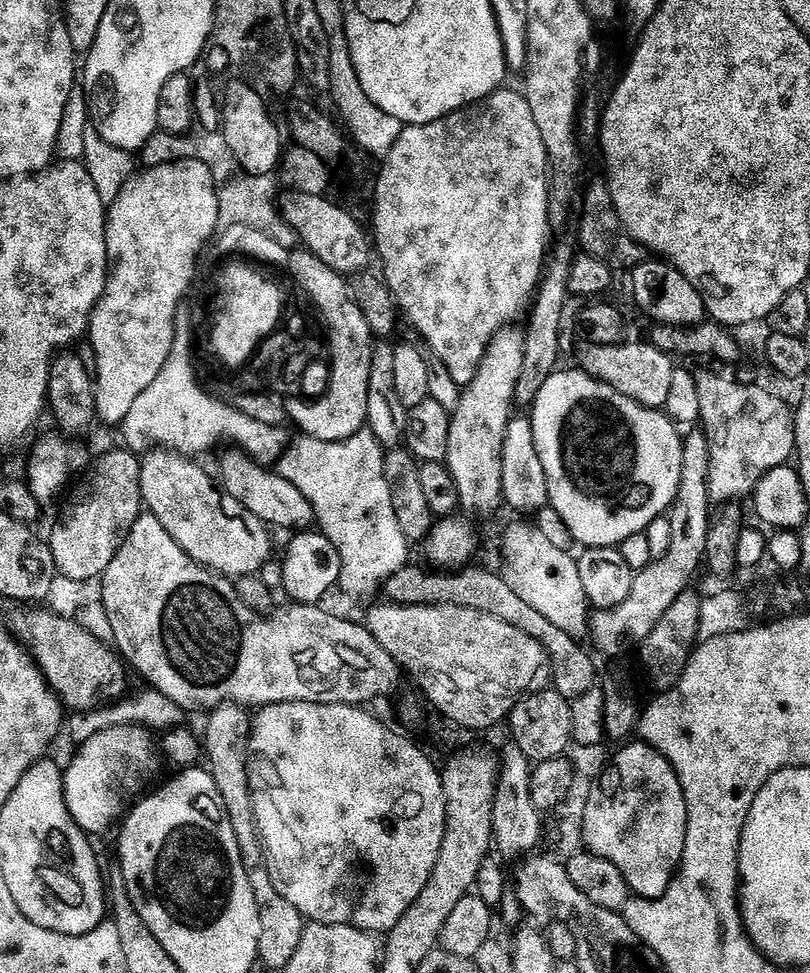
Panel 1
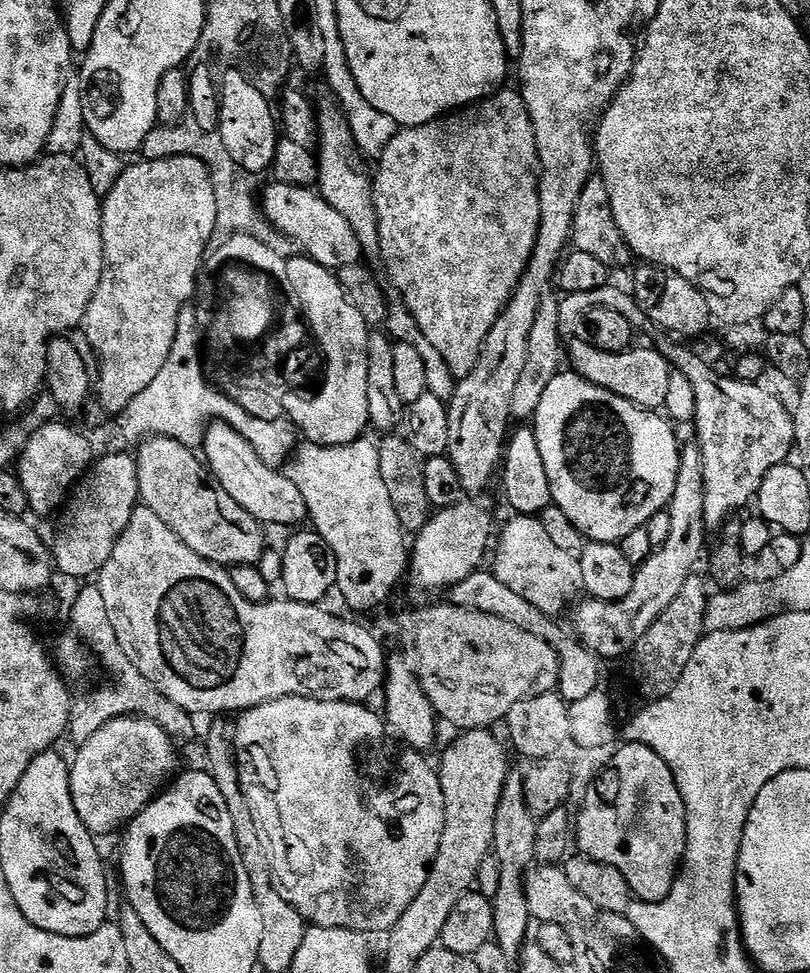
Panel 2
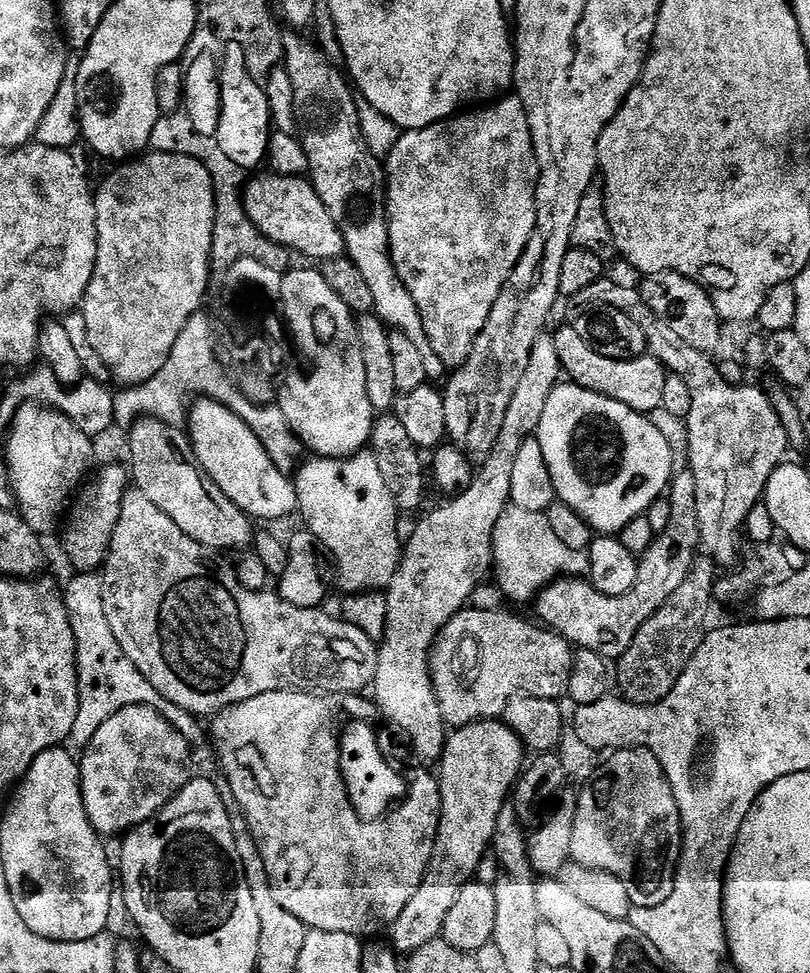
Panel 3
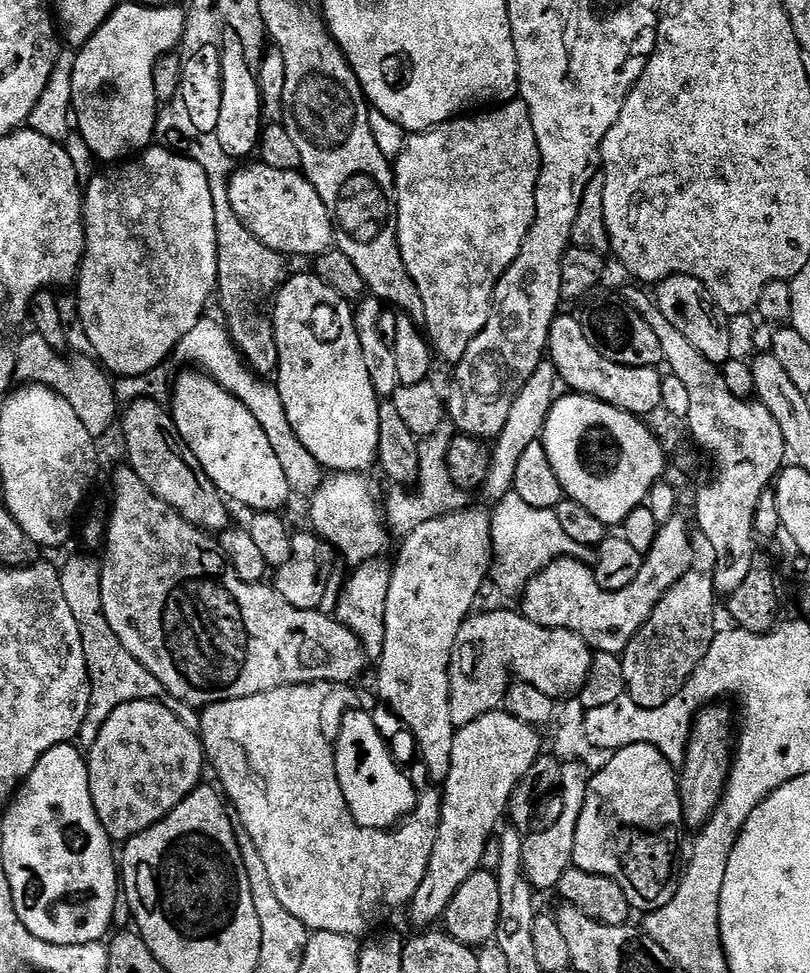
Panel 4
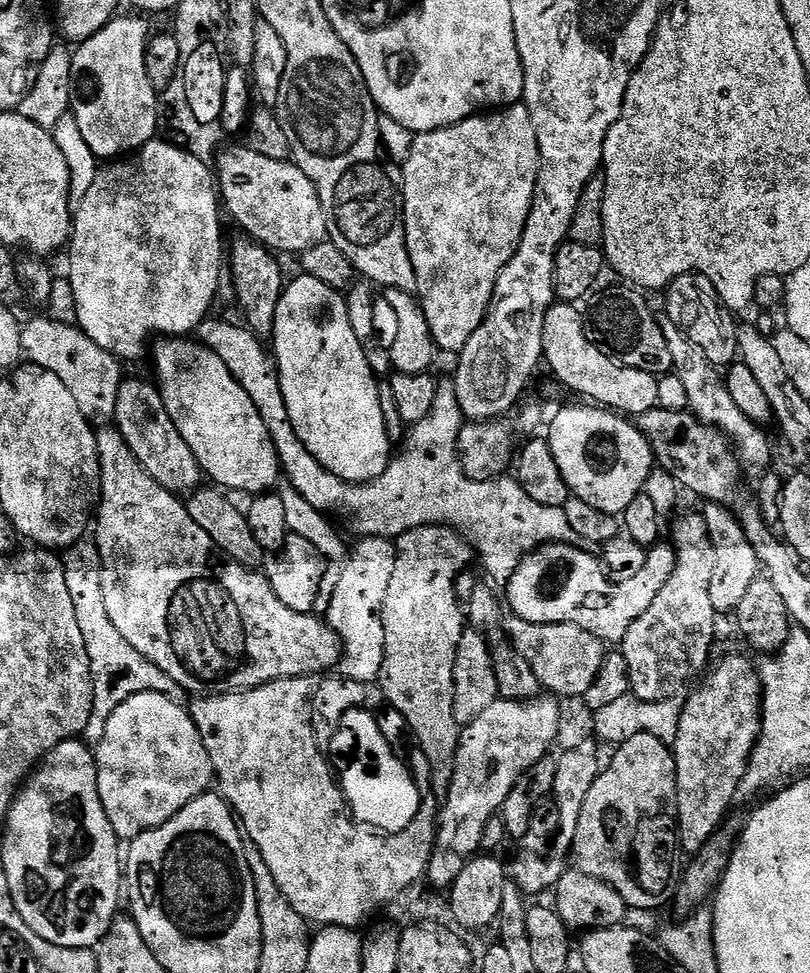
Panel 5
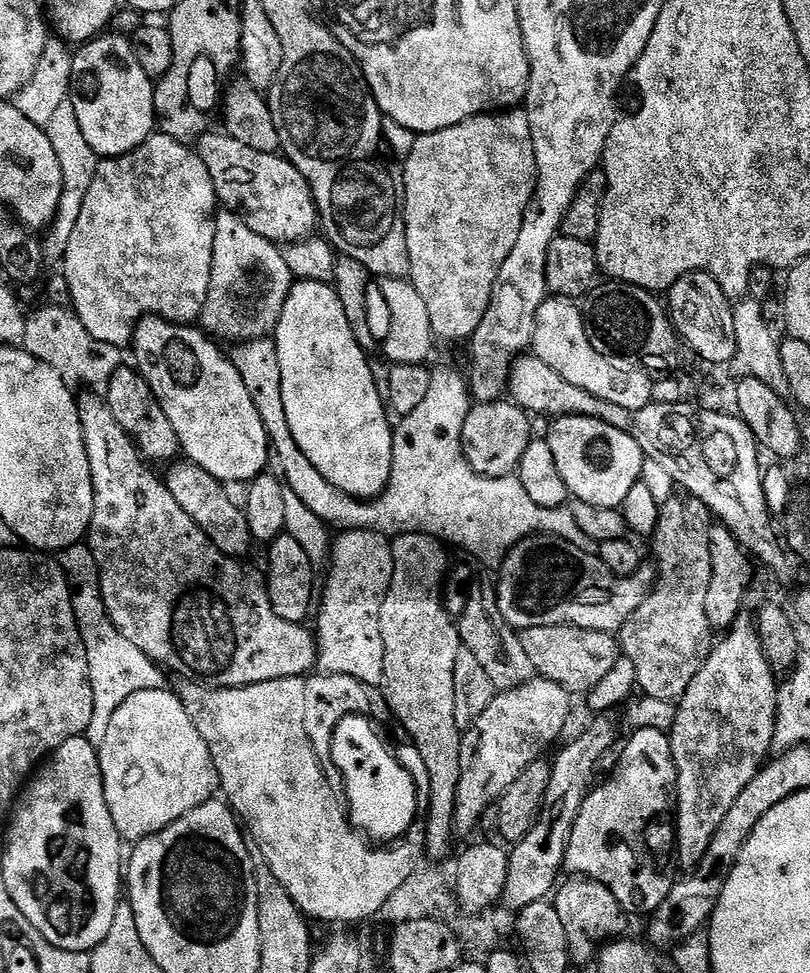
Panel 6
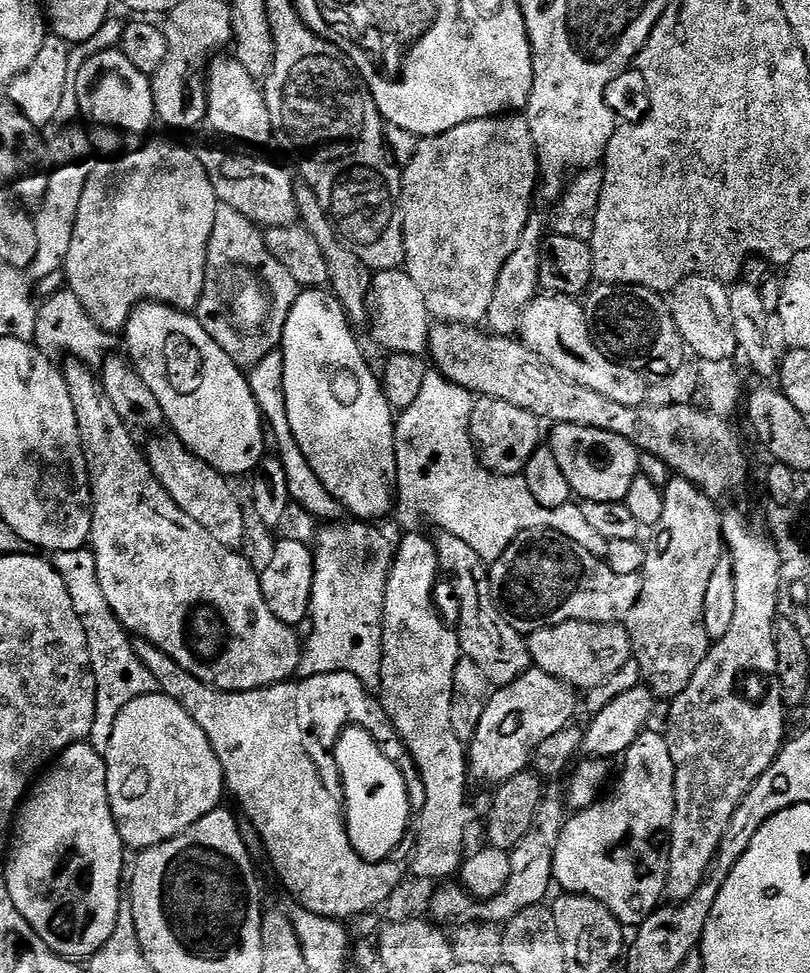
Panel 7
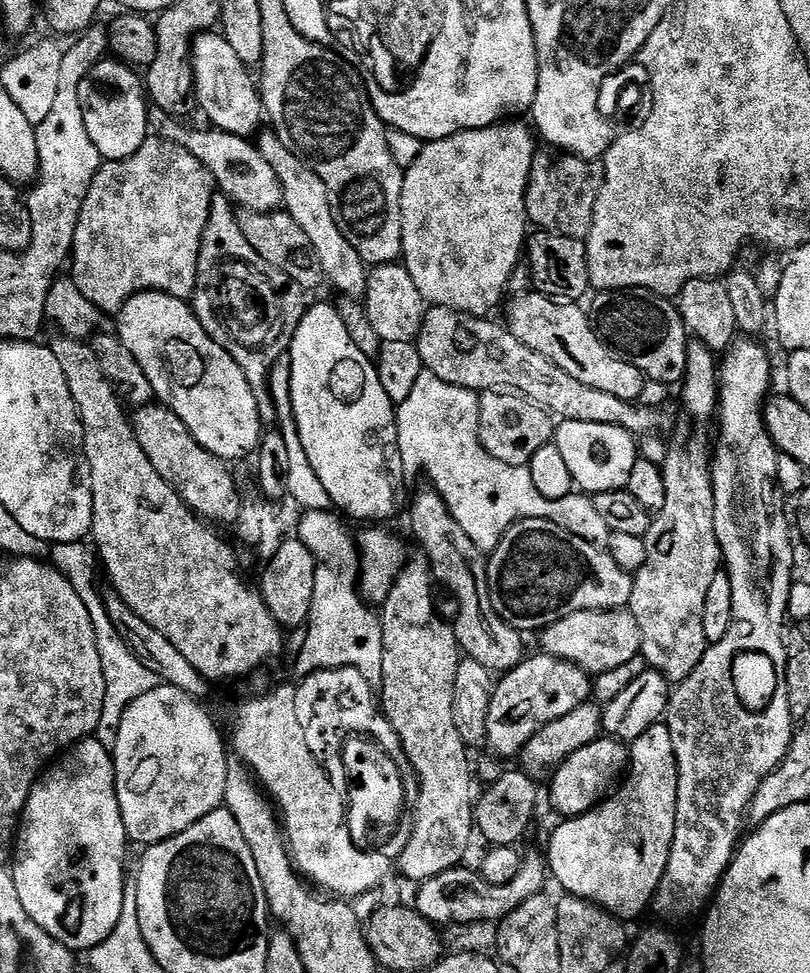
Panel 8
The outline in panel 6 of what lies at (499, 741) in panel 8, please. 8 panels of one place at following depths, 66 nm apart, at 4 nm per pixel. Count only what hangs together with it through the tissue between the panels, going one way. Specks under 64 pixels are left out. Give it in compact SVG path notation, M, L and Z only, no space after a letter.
M534 678L522 686L512 688L508 692L497 691L482 710L482 714L460 737L460 777L458 778L458 794L454 810L455 831L464 836L477 831L477 824L487 807L495 805L500 795L507 790L510 782L526 770L534 761L545 755L551 740L556 740L564 732L568 724L569 692L556 682L543 678Z

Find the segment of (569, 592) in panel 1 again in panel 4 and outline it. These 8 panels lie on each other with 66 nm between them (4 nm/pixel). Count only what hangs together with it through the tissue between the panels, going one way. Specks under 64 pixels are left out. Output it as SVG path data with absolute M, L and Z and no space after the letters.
M516 491L505 492L503 496L495 501L496 512L491 513L492 518L492 546L494 549L494 580L508 596L517 595L518 590L522 590L528 585L528 580L534 578L547 564L554 560L559 560L561 556L569 556L572 560L591 561L594 556L593 549L582 546L574 542L574 538L569 538L566 530L558 523L555 511L551 508L539 508L530 506L518 498Z

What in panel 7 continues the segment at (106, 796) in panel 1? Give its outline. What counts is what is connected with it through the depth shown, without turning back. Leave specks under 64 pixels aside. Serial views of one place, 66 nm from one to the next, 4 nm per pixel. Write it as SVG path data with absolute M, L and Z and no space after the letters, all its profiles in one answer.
M163 694L139 696L138 698L134 698L134 702L130 702L125 706L114 722L114 730L108 739L108 749L102 755L106 762L106 790L110 798L112 813L116 819L120 836L129 849L136 848L135 850L143 850L153 848L170 838L174 838L178 834L182 834L190 826L194 826L194 822L206 818L206 814L210 814L215 808L221 807L223 800L220 799L226 796L224 771L218 762L218 754L214 754L214 746L210 746L210 738L206 738L202 726L198 726L198 722L194 722L194 718L190 718L188 711L177 700L171 700L169 696Z

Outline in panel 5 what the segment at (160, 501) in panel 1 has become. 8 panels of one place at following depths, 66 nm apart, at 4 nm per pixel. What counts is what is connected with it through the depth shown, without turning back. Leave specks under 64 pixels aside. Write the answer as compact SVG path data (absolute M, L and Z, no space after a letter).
M121 379L116 402L114 427L122 434L126 446L130 446L130 454L146 472L167 492L191 494L201 487L202 473L200 463L194 458L190 446L178 434L178 426L170 418L166 406L160 397L159 387L155 383L146 384L142 380Z

